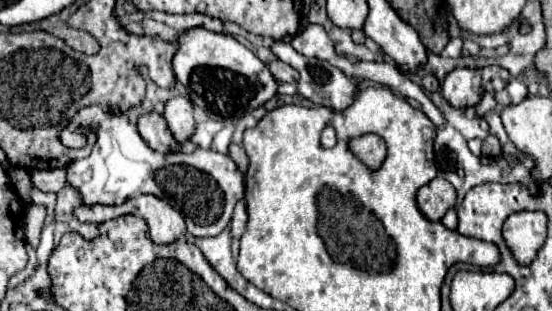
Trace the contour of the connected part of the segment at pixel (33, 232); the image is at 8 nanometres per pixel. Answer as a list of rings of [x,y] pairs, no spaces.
[[[31,205],[27,209],[27,215],[25,215],[25,239],[33,247],[39,245],[39,233],[41,233],[41,227],[43,227],[43,219],[45,219],[45,207]]]

